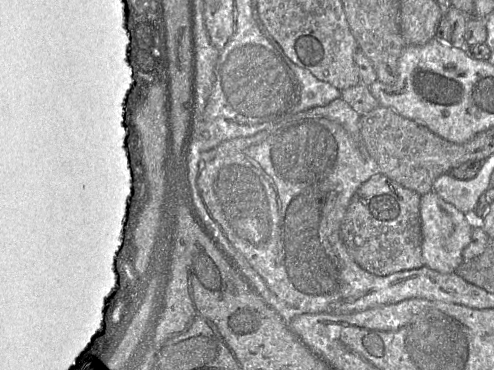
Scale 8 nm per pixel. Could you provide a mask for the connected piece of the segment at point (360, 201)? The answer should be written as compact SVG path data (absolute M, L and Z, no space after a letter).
M378 173L362 183L345 213L341 231L355 262L379 276L424 266L420 217L421 195Z

